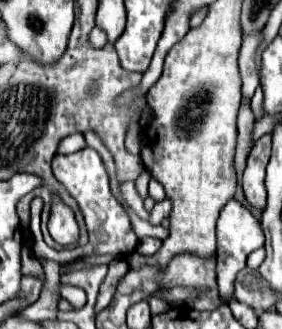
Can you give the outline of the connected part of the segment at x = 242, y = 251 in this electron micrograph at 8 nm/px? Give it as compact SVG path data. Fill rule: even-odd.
M228 201L224 211L220 211L218 219L218 259L216 259L216 273L218 273L218 291L222 303L230 303L234 295L234 279L240 269L246 267L246 257L264 245L264 233L260 221L238 201Z

